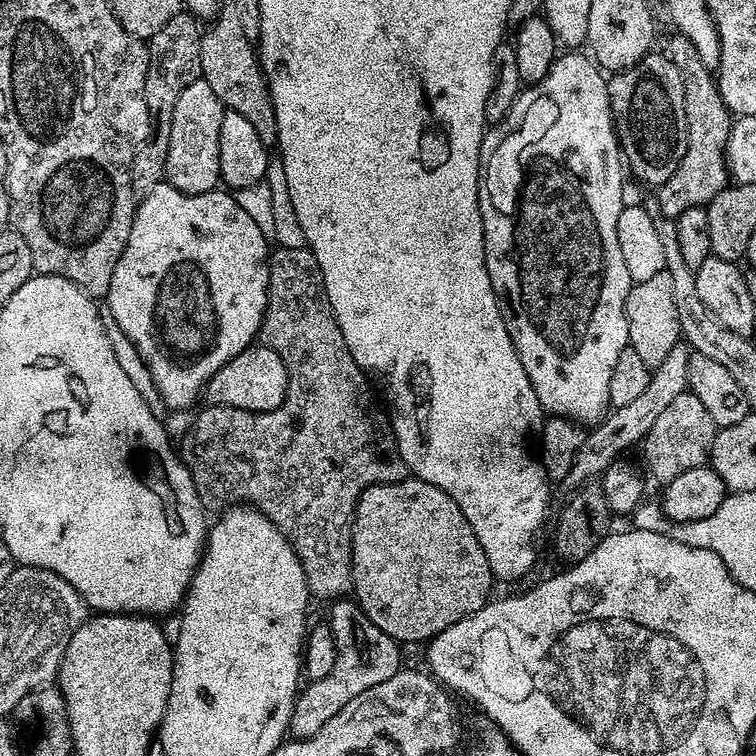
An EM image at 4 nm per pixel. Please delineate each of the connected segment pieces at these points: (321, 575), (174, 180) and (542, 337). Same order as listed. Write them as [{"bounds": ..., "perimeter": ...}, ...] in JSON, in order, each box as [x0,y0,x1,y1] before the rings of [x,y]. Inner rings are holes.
[{"bounds":[178,247,409,601],"perimeter":[[[277,247],[271,253],[268,261],[268,301],[264,310],[264,320],[260,324],[258,333],[259,339],[268,347],[273,348],[282,358],[286,366],[288,375],[288,389],[286,398],[282,406],[278,406],[269,412],[251,412],[235,408],[229,404],[208,404],[196,416],[196,421],[188,428],[188,433],[184,436],[184,441],[178,444],[180,459],[190,470],[190,478],[194,482],[194,490],[198,494],[200,504],[209,513],[223,513],[233,506],[251,506],[257,512],[271,522],[279,532],[281,532],[288,543],[291,544],[296,556],[300,560],[300,565],[304,568],[304,577],[308,583],[309,593],[320,600],[335,601],[345,594],[353,591],[352,587],[352,519],[356,517],[356,504],[360,500],[360,495],[365,492],[371,484],[393,484],[405,479],[409,475],[408,467],[404,465],[404,459],[400,457],[400,451],[396,449],[396,441],[390,435],[389,429],[380,425],[380,420],[376,417],[376,408],[372,405],[372,396],[368,393],[368,380],[364,369],[354,362],[350,350],[346,346],[346,338],[342,338],[342,330],[332,313],[332,307],[328,301],[328,295],[324,289],[324,279],[320,273],[318,262],[314,258],[311,248],[282,248]]]},{"bounds":[164,80,225,196],"perimeter":[[[203,80],[190,82],[178,102],[174,102],[174,118],[170,122],[170,146],[166,150],[164,180],[180,192],[197,196],[211,192],[221,183],[218,166],[218,130],[225,114],[225,106]]]},{"bounds":[480,50,634,422],"perimeter":[[[568,50],[557,55],[546,78],[525,87],[514,102],[514,106],[510,106],[503,120],[491,129],[490,143],[487,145],[486,155],[482,160],[480,174],[480,213],[484,227],[486,270],[490,274],[490,282],[500,313],[506,322],[506,330],[518,350],[518,358],[530,378],[530,386],[534,390],[541,409],[553,416],[564,416],[567,420],[585,422],[584,420],[594,419],[596,415],[599,417],[605,411],[608,404],[612,367],[614,362],[618,362],[618,354],[622,354],[622,350],[629,347],[628,319],[624,313],[624,307],[628,291],[632,289],[634,282],[626,270],[622,249],[618,247],[618,214],[626,206],[626,199],[624,200],[626,164],[622,159],[620,142],[616,138],[616,121],[612,119],[608,80],[595,60],[587,55],[579,56],[580,54],[579,51]]]}]

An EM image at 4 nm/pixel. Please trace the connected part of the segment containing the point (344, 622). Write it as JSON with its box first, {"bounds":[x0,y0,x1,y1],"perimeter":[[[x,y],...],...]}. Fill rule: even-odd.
{"bounds":[286,599,402,740],"perimeter":[[[337,599],[331,608],[330,623],[332,632],[336,635],[336,661],[330,674],[320,680],[311,681],[307,685],[309,688],[305,692],[303,689],[291,705],[292,717],[287,717],[286,728],[298,740],[318,734],[318,730],[322,730],[325,722],[334,718],[334,714],[338,714],[338,710],[342,710],[346,702],[358,698],[358,694],[381,684],[402,668],[401,645],[391,640],[382,630],[378,630],[374,622],[370,622],[370,618],[360,609],[355,599]]]}

